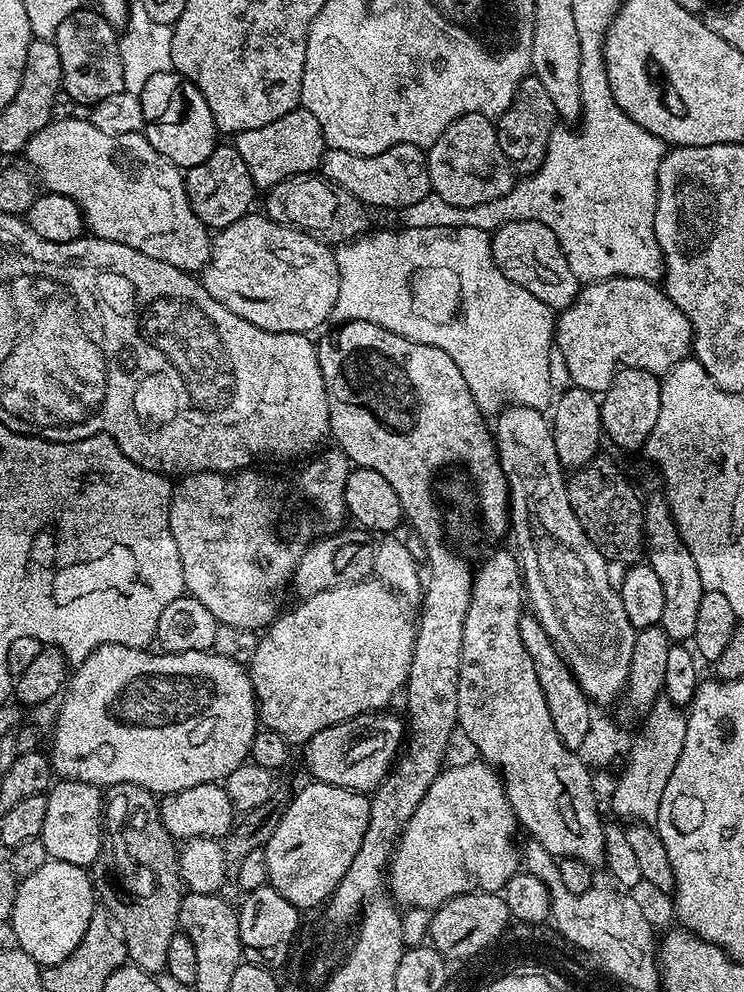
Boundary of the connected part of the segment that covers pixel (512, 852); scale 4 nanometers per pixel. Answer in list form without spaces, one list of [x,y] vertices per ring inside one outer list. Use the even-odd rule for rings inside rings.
[[[473,758],[469,764],[456,764],[453,768],[451,766],[445,767],[438,774],[438,778],[434,778],[434,782],[430,782],[430,788],[426,790],[426,794],[418,802],[418,808],[410,814],[410,820],[406,822],[406,826],[400,832],[400,839],[396,841],[396,847],[392,850],[392,858],[388,861],[388,871],[386,873],[388,891],[397,905],[403,906],[405,909],[422,907],[429,910],[440,908],[450,898],[458,898],[462,894],[470,894],[471,892],[499,893],[506,886],[506,882],[510,882],[510,878],[518,870],[518,844],[517,848],[515,844],[516,832],[518,833],[516,815],[508,801],[504,782],[500,779],[500,773],[491,763],[479,758]]]

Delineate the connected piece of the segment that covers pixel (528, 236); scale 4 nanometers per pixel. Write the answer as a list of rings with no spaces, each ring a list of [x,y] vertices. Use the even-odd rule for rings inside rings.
[[[533,220],[506,222],[491,233],[490,239],[494,262],[498,270],[510,278],[510,282],[522,286],[522,290],[530,290],[538,302],[546,302],[550,309],[563,310],[571,306],[580,292],[582,282],[574,270],[570,270],[570,262],[550,226],[542,226],[542,222]]]

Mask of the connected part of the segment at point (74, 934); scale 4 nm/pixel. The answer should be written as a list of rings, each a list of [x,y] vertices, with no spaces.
[[[48,859],[34,874],[20,880],[10,923],[18,942],[22,942],[22,950],[36,964],[47,966],[62,962],[76,949],[97,908],[98,897],[91,875],[83,868],[70,866],[70,862]]]

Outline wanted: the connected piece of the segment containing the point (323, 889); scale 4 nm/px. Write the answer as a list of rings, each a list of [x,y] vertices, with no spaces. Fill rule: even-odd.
[[[309,782],[280,813],[280,821],[264,845],[268,883],[286,902],[301,910],[316,908],[336,891],[342,874],[350,870],[366,822],[370,822],[370,799],[363,792]]]

